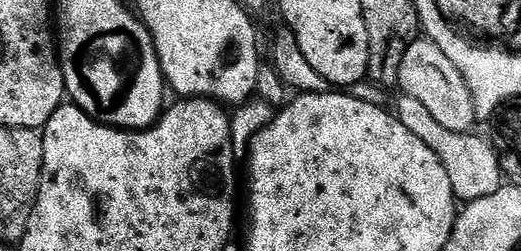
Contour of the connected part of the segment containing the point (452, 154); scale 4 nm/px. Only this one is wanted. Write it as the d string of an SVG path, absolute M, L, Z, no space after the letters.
M405 95L399 96L396 116L416 139L424 139L432 151L436 151L436 159L444 163L444 171L448 171L448 180L452 183L452 191L459 202L465 203L484 199L484 195L492 195L492 191L501 189L504 184L502 165L498 161L498 152L494 150L493 144L482 137L474 137L473 132L457 133L448 131L448 127L440 127L436 118L424 107L424 103Z

